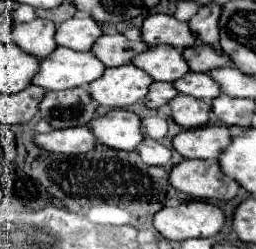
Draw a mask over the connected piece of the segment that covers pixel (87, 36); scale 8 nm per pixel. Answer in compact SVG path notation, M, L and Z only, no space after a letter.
M66 19L58 31L56 31L56 41L62 47L70 47L74 51L90 51L92 43L102 35L102 27L92 19Z

